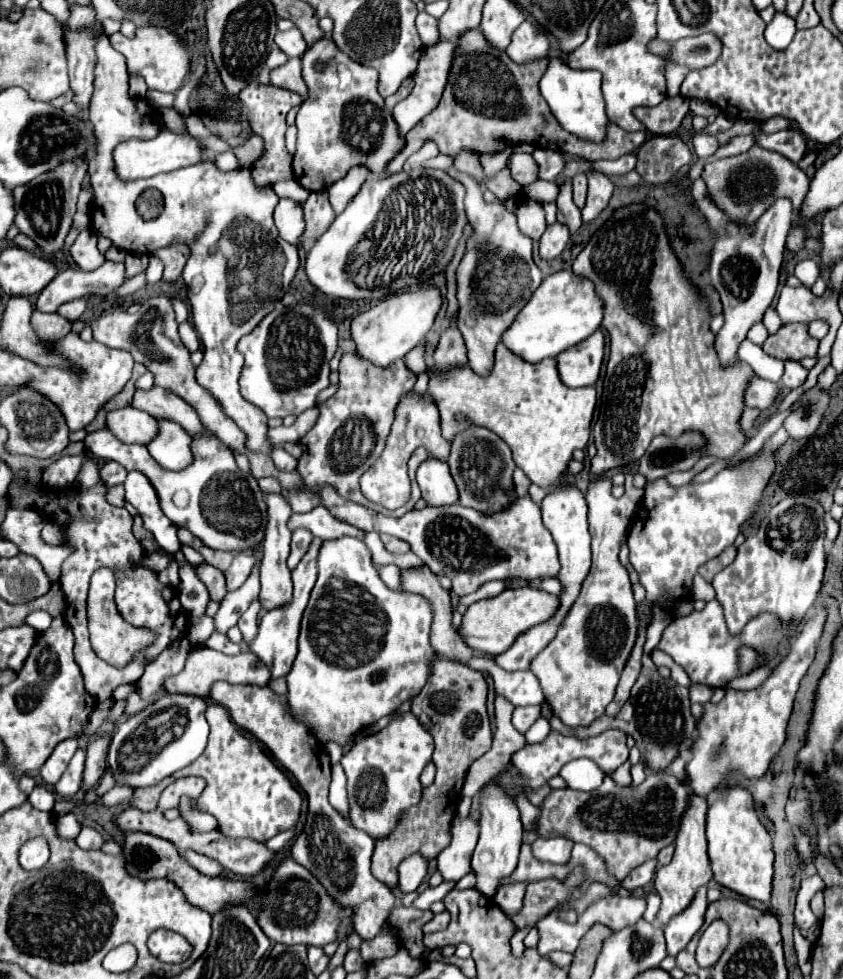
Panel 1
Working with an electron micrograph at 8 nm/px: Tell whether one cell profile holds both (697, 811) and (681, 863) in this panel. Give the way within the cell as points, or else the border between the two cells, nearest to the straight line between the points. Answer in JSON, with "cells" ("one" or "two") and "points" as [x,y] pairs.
{"cells":"one","points":[[691,821],[691,863]]}

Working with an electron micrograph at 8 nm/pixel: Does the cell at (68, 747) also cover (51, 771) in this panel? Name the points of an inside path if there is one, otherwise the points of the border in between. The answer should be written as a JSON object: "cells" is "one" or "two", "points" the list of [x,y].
{"cells":"one","points":[[53,766]]}

